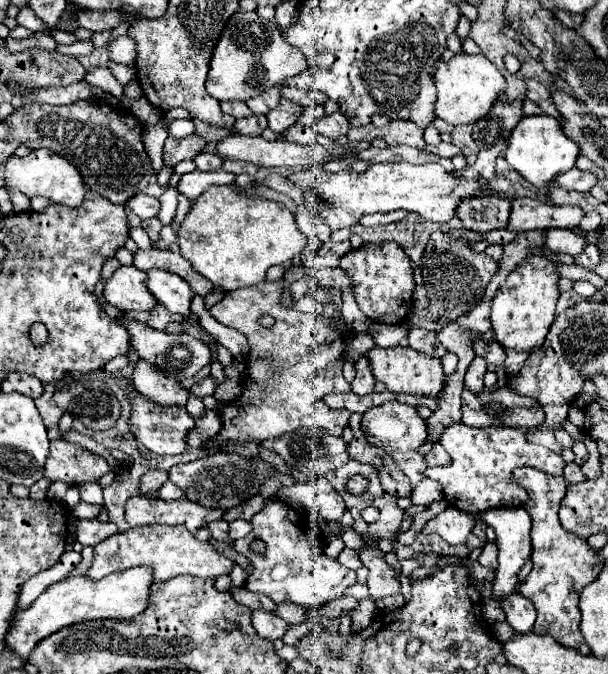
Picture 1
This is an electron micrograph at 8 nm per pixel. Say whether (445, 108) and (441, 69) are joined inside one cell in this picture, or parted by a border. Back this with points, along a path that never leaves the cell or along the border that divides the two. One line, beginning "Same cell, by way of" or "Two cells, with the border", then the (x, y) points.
Same cell, by way of (449, 90)

